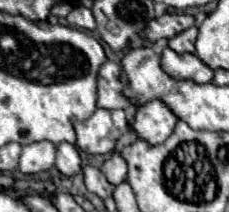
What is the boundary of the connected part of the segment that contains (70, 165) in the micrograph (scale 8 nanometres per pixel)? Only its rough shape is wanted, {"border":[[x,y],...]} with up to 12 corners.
{"border":[[74,144],[56,146],[56,168],[62,174],[80,170]]}

